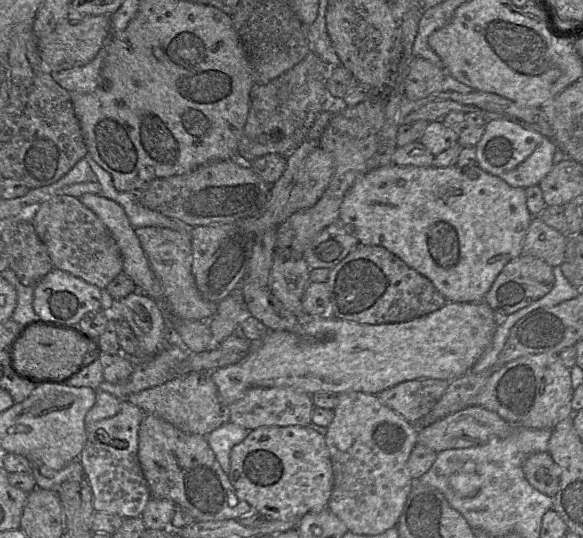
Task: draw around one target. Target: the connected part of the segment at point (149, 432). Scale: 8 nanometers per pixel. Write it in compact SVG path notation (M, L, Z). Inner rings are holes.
M145 414L139 429L138 458L149 486L151 499L169 499L176 507L185 509L196 521L238 520L253 511L246 501L237 496L228 475L210 448L206 436L185 433L155 415Z

